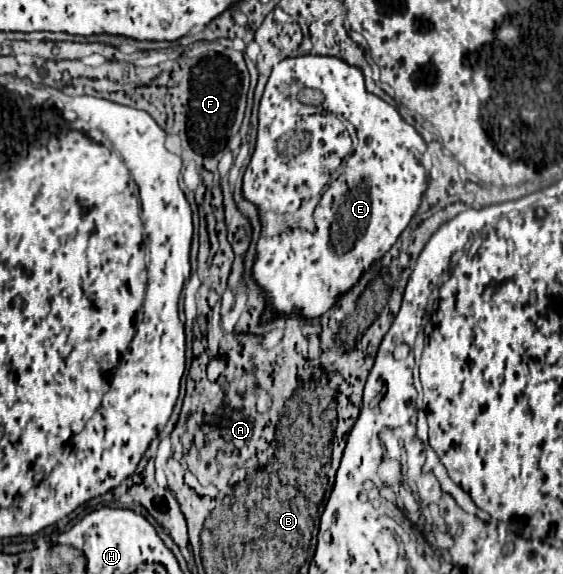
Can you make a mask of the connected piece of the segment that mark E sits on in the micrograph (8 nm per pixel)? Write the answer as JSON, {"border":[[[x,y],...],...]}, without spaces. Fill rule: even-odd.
{"border":[[[305,54],[305,56],[295,56],[295,58],[285,58],[281,60],[271,76],[269,82],[265,86],[263,98],[261,98],[261,106],[259,106],[259,134],[257,134],[257,146],[255,152],[251,156],[251,162],[245,170],[243,176],[243,194],[247,200],[251,200],[253,204],[259,206],[259,214],[261,214],[261,238],[257,242],[257,262],[253,266],[253,276],[257,280],[257,284],[263,288],[265,296],[267,296],[267,312],[263,316],[263,320],[269,320],[273,314],[283,314],[283,312],[291,312],[291,310],[301,310],[305,318],[315,318],[321,316],[323,312],[327,312],[333,306],[333,300],[337,300],[337,296],[341,296],[345,290],[349,290],[355,282],[357,276],[361,276],[361,272],[365,268],[369,268],[369,264],[373,264],[373,260],[381,258],[399,238],[399,234],[407,228],[411,216],[415,214],[415,210],[419,208],[421,196],[425,192],[425,184],[427,184],[427,170],[421,164],[421,156],[425,152],[425,140],[421,138],[421,134],[407,124],[401,114],[389,106],[387,102],[383,102],[379,96],[367,92],[365,88],[365,78],[359,66],[351,66],[345,60],[337,58],[337,56],[313,56],[313,54]],[[303,88],[311,88],[311,90],[319,90],[323,92],[323,102],[319,106],[313,104],[303,104],[297,98],[297,92]],[[317,200],[317,206],[313,210],[313,232],[307,228],[299,228],[299,226],[291,226],[287,224],[287,218],[291,214],[295,214],[305,202]]]}

